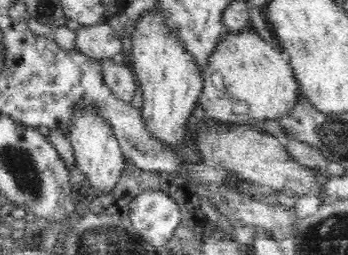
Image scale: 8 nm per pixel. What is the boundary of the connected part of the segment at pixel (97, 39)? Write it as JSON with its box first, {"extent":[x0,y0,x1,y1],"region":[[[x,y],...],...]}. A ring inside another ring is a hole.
{"extent":[75,23,121,59],"region":[[[108,23],[83,26],[75,30],[75,48],[79,52],[94,59],[114,58],[120,55],[121,37],[115,35],[115,30]]]}

